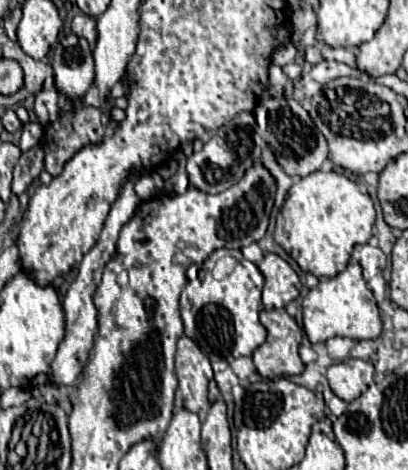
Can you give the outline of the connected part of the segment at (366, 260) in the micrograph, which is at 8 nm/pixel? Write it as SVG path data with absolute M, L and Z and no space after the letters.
M369 244L355 246L355 250L353 250L353 258L361 264L365 280L373 278L375 274L381 274L388 262L388 259L385 254L383 254L381 248L373 248L373 246L369 246Z

